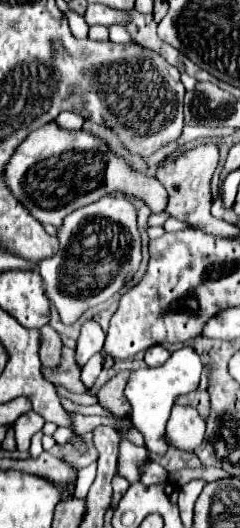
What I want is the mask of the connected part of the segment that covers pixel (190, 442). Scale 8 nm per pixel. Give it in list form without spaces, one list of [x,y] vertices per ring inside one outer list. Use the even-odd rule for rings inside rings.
[[[175,404],[167,422],[167,436],[173,446],[183,452],[193,452],[205,436],[205,420],[191,406]]]

